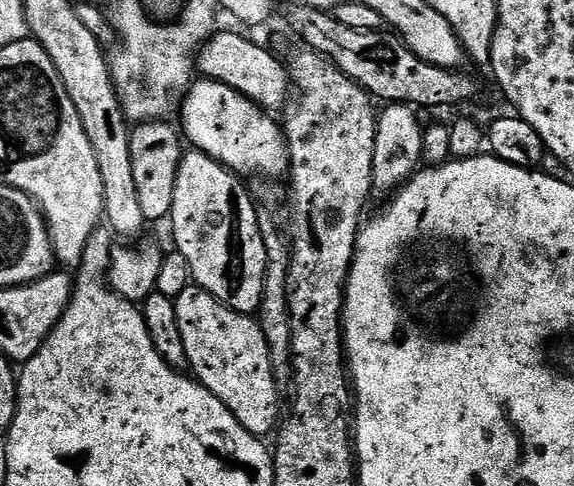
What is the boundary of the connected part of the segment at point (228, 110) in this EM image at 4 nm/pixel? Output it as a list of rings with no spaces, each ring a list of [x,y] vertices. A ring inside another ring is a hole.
[[[197,79],[189,86],[179,105],[183,137],[194,150],[205,153],[242,179],[265,177],[268,173],[284,178],[289,171],[289,146],[285,144],[282,126],[272,121],[270,114],[242,93],[212,79]]]

